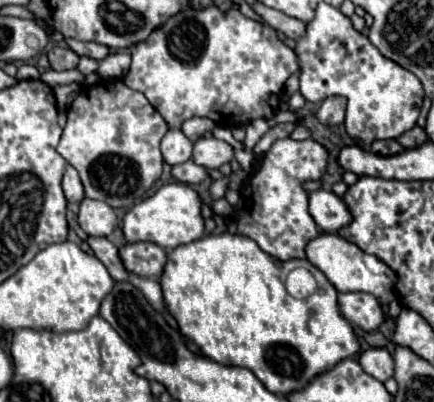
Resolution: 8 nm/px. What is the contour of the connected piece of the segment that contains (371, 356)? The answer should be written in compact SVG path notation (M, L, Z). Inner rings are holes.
M386 348L362 350L358 356L358 362L364 368L364 372L368 372L370 376L374 376L380 382L384 382L386 378L390 378L394 374L394 360Z

